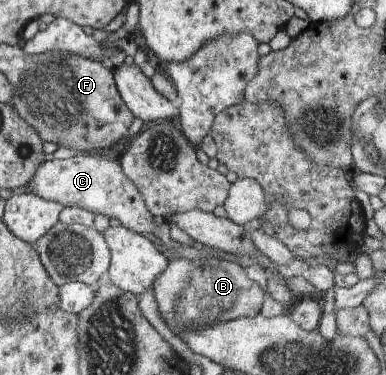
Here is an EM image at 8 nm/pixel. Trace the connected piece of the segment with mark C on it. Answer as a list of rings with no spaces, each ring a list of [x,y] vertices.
[[[86,153],[65,160],[54,158],[42,165],[35,177],[28,183],[32,193],[66,206],[78,206],[102,214],[115,217],[122,225],[143,235],[152,235],[156,229],[153,215],[148,211],[142,194],[126,175],[118,159]]]

